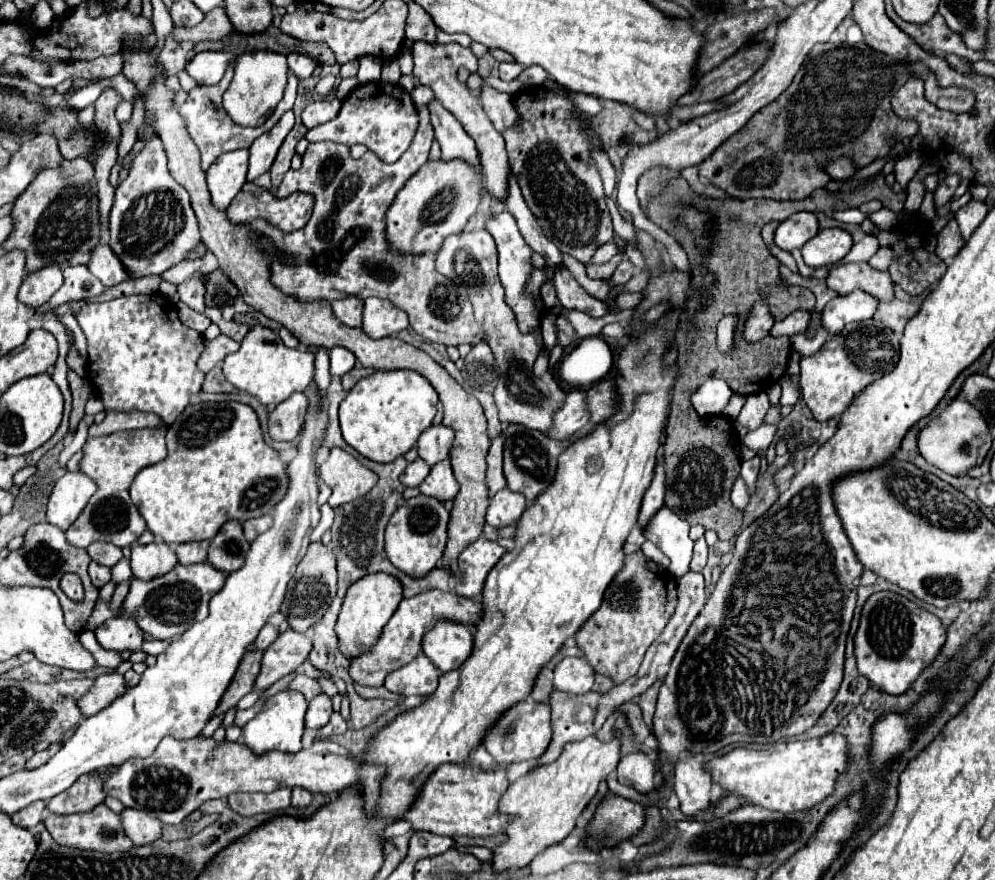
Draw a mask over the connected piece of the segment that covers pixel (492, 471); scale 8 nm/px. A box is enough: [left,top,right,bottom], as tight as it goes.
[486,436,506,496]

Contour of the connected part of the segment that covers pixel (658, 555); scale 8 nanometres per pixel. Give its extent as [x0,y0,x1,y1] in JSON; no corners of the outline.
[642,542,670,568]

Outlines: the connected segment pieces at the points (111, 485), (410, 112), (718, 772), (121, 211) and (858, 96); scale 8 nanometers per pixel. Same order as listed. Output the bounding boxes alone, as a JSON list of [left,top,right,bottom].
[[66,428,166,548],[306,80,418,164],[706,732,848,812],[108,138,200,278],[700,42,976,200]]

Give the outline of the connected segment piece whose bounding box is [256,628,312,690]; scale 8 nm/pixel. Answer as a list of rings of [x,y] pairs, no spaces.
[[[292,628],[282,632],[264,652],[262,670],[256,678],[256,688],[266,690],[286,674],[294,672],[310,654],[312,640]]]

